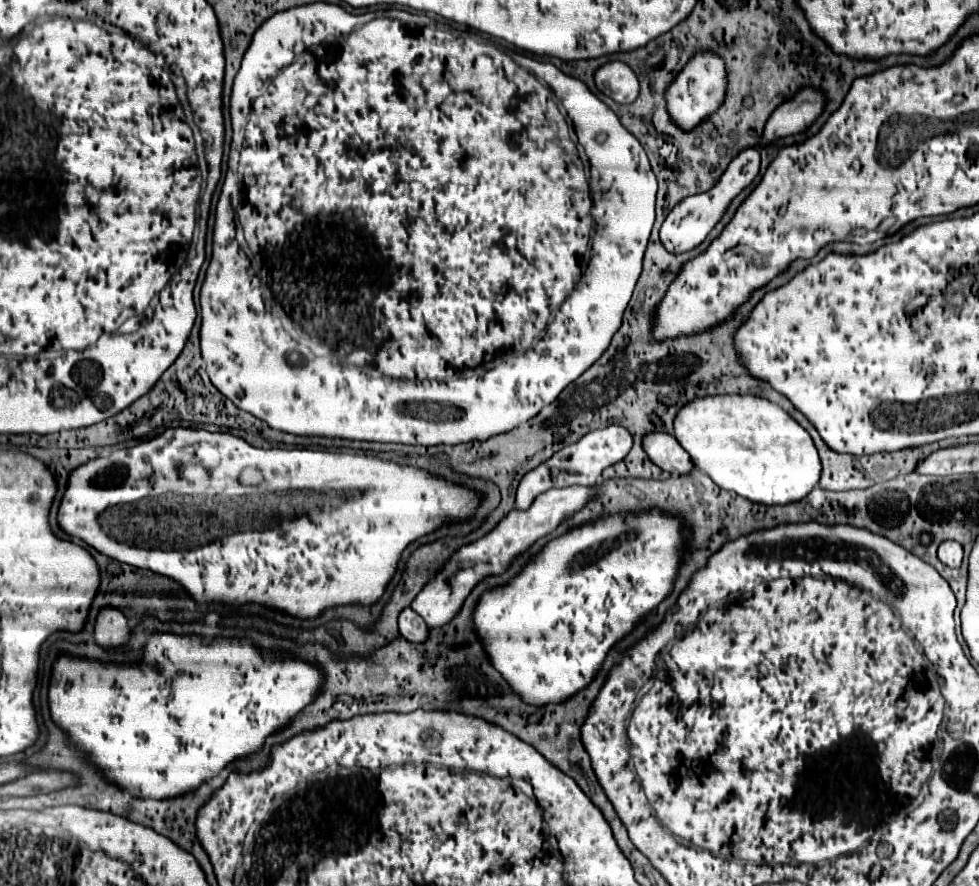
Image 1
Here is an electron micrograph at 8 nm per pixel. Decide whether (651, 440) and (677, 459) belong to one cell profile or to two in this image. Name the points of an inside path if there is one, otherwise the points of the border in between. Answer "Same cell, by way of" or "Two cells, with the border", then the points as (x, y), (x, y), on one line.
Same cell, by way of (668, 445)

